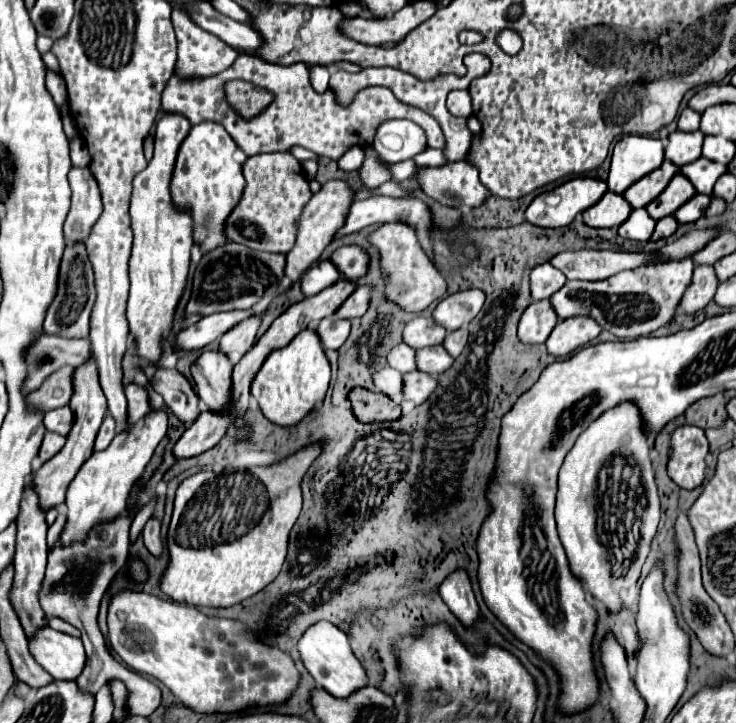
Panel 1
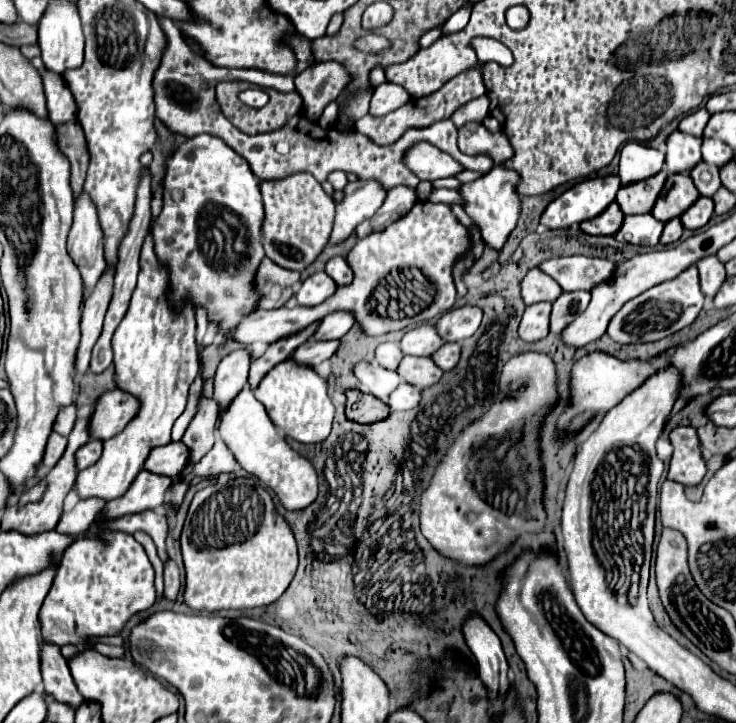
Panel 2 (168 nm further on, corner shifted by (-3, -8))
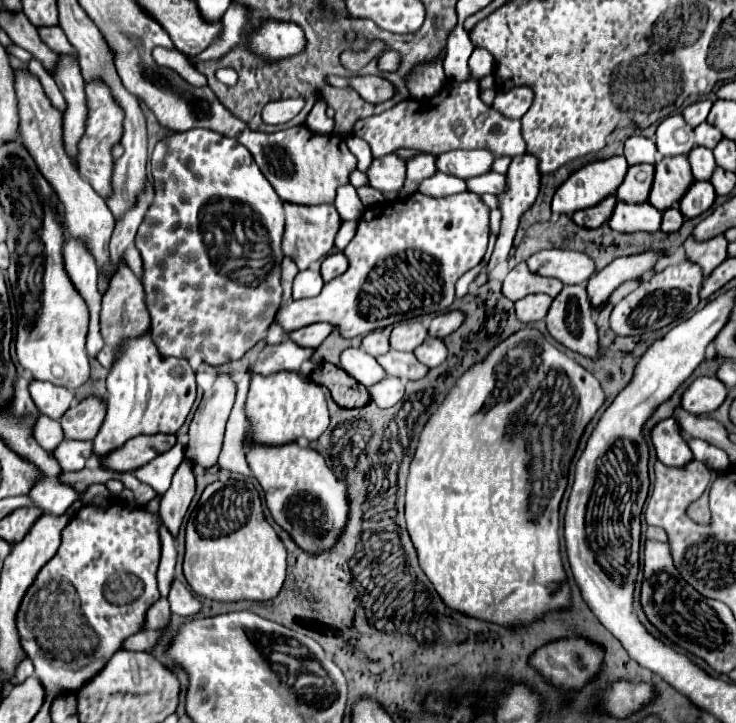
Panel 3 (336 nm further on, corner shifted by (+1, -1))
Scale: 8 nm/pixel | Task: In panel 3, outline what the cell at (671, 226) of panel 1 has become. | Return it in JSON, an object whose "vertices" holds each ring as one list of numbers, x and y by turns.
{"vertices":[[676,207,666,209,662,215,664,215,664,217,662,217,662,231,664,231,664,233,674,233,674,231,678,231,678,229,682,227,682,223,684,223,684,215,682,215,680,209,676,209]]}

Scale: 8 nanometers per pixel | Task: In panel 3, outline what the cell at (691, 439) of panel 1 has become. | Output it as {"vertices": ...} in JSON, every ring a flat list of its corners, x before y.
{"vertices":[[664,419,652,429,652,443,658,459,668,467,684,467,684,437,678,433,678,421]]}

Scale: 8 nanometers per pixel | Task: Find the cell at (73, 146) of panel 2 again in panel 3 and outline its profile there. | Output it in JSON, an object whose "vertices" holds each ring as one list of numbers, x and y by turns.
{"vertices":[[26,67,14,69,14,91,18,97,18,117,20,117,20,139,38,163,40,173,54,187,58,201,64,211,64,223,70,235,82,237,88,243,88,249,98,261,98,269,108,271,108,277,114,275,116,265,108,263,108,241,114,231,114,217,102,197,94,193,94,189,86,183,86,179,78,173,76,161,64,149,64,133,62,133,62,111,54,109,48,101,38,77,28,73]]}

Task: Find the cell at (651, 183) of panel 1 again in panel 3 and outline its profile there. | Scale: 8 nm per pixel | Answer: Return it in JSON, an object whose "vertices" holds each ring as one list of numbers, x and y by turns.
{"vertices":[[634,165,628,169,622,185,616,191,616,197,620,201,630,203,648,201,652,181,654,181,654,165]]}

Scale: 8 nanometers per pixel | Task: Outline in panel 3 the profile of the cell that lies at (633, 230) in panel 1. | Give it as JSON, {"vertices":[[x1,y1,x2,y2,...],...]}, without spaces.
{"vertices":[[618,201,608,225,618,233,636,233,636,231,654,233,660,229,660,221,662,213,654,209,648,201,640,205]]}

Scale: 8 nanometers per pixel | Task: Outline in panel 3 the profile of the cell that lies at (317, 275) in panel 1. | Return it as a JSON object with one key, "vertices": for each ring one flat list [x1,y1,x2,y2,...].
{"vertices":[[300,271,294,279,294,287,292,287,292,297,294,299,304,299,304,297,316,297,324,287,322,275,320,271]]}

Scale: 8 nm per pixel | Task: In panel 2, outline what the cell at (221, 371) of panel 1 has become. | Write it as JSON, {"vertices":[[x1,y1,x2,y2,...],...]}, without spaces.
{"vertices":[[242,390,238,400,226,408,226,416,222,416,222,424,218,426,218,436,228,444,238,464,266,486,270,486,280,504,286,510,302,510,308,508,318,496,318,474,308,458,296,452,282,432,268,420,266,408,254,398,250,390]]}

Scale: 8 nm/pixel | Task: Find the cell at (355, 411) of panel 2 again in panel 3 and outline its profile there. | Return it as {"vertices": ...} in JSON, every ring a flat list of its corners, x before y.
{"vertices":[[322,365,312,373,312,381,330,389,332,399,344,409,356,409,370,403,370,393,364,385,358,385,350,375,346,375,340,367]]}

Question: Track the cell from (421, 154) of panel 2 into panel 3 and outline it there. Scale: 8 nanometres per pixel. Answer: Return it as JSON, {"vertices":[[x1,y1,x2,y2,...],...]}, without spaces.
{"vertices":[[488,149,474,151,448,151,436,155,436,169,460,179,476,177,490,171,494,155]]}

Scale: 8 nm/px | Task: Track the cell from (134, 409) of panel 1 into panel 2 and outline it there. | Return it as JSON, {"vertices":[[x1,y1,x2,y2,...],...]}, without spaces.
{"vertices":[[118,388,102,394,90,416,90,438,104,442,116,436,136,416,138,408,138,400]]}

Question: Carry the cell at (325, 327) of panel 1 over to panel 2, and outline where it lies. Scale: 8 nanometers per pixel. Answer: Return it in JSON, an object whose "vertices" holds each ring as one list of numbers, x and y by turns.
{"vertices":[[310,338,310,340,306,340,304,344,300,344,300,346,292,352,290,360,294,360,296,364,314,368,314,366,318,366,320,362,328,360,336,350,338,350,338,340,318,342,318,340]]}

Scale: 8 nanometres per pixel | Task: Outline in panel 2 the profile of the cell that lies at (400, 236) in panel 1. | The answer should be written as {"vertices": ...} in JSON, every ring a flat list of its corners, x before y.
{"vertices":[[416,202,402,220,396,220,382,232,374,232,368,238,358,240,358,244,350,250,346,262,354,270,352,284,336,288,326,302,312,308,282,306,278,310,256,310,248,320,238,324,234,340,252,344,253,362,264,354,267,344,298,334,338,310,350,312,366,336,382,336,410,324,428,322,454,306,456,286,452,268,470,250,470,246,472,238,466,226,452,212,450,204]]}

